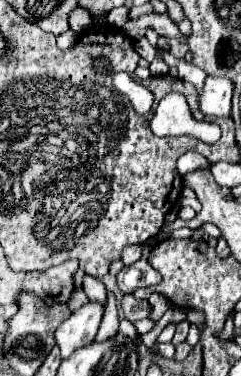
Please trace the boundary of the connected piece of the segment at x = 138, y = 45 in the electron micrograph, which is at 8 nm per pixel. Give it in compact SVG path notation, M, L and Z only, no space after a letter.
M142 37L134 42L134 49L141 58L146 59L149 63L157 56L157 48L153 47L146 37Z

